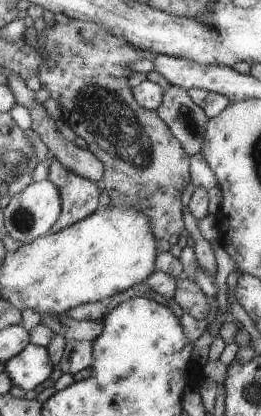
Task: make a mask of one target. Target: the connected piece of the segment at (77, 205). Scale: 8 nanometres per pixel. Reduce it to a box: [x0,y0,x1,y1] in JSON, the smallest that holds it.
[48,158,101,233]

